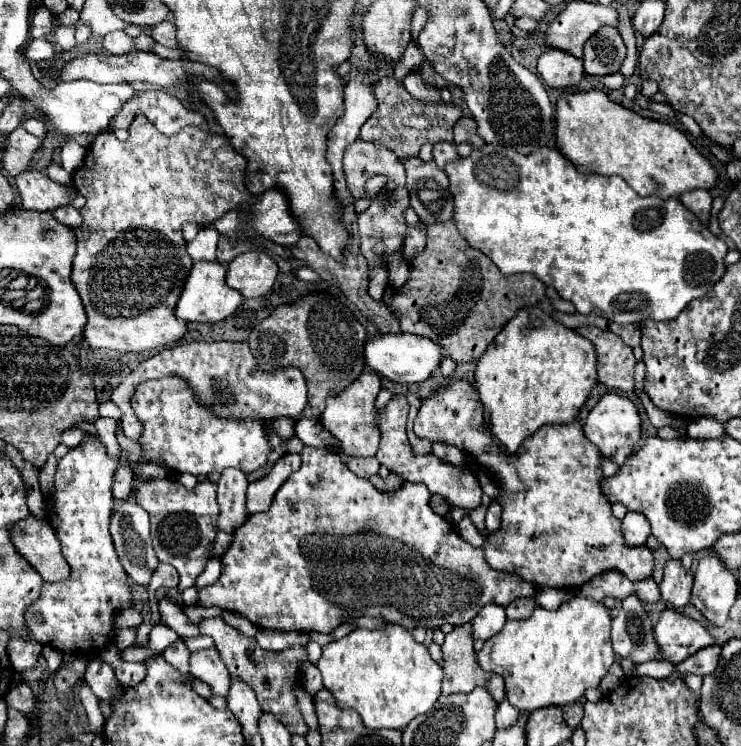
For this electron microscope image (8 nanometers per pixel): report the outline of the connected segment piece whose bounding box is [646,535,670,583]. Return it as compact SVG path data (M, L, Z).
M648 537L648 541L646 541L646 547L652 551L652 555L654 555L654 573L652 573L652 577L656 579L656 583L662 579L662 571L664 571L664 563L670 559L670 555L668 555L668 551L666 551L666 547L656 539L656 537Z

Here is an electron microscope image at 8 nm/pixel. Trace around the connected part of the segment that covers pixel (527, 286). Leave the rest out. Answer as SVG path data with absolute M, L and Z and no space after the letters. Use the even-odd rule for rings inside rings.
M434 223L428 225L428 243L422 255L410 265L408 283L394 293L392 311L400 319L400 329L404 333L422 335L438 343L454 361L474 361L480 359L486 347L494 341L498 331L512 319L512 315L522 307L532 307L546 299L544 283L532 273L502 275L496 265L478 249L470 247L466 239L456 229L456 223Z

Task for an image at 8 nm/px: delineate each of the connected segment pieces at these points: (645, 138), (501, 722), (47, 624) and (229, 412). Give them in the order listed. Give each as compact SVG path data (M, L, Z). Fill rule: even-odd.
M590 89L590 91L564 91L558 97L556 105L556 149L566 155L580 171L594 171L600 175L618 175L622 177L638 195L658 193L662 187L662 197L678 197L684 191L704 187L710 189L716 181L716 171L710 161L686 139L686 135L662 121L640 117L638 113L622 107L620 103L612 101L604 91Z
M504 697L504 699L500 701L498 713L496 713L496 717L498 717L498 721L496 721L496 723L498 723L498 729L512 725L512 723L516 721L516 713L518 713L518 709L516 709L514 705L510 705L510 701Z
M84 433L84 441L70 449L58 463L56 471L56 497L48 501L48 517L52 515L58 519L56 525L56 537L62 543L62 553L70 565L72 575L68 581L58 581L58 583L44 583L44 591L40 593L40 599L28 607L26 623L28 631L32 637L44 645L50 645L62 653L68 651L92 651L92 649L102 649L108 643L112 643L114 637L114 615L120 613L122 609L130 607L130 589L128 589L128 575L122 569L118 555L114 551L112 535L110 535L110 517L112 517L112 507L114 507L114 497L112 497L112 485L114 485L114 475L116 469L120 467L120 461L110 457L104 443L100 441L98 435Z
M194 341L184 345L174 345L170 349L160 351L158 355L142 361L126 379L122 385L118 385L110 399L124 411L124 423L122 431L128 439L136 441L140 439L142 425L138 423L134 411L130 409L130 395L136 389L138 383L148 379L160 379L166 375L180 375L186 379L200 403L212 407L216 415L220 417L292 417L299 418L306 407L306 381L296 367L282 367L274 371L262 371L256 357L250 351L248 341Z

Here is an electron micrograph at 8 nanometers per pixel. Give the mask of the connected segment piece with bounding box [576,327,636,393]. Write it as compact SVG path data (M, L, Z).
M580 327L576 331L596 345L598 381L620 393L634 393L636 359L632 349L612 331L602 331L598 327Z

